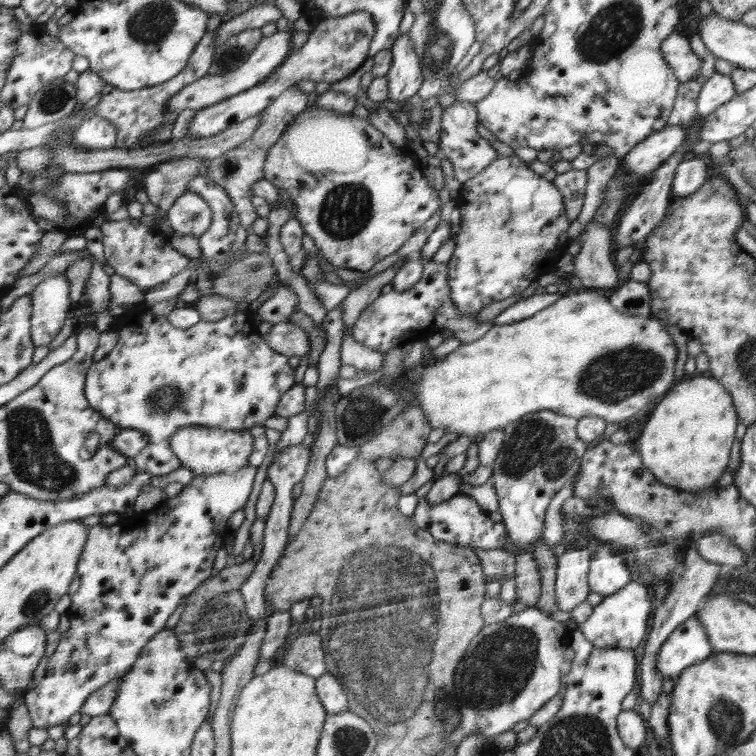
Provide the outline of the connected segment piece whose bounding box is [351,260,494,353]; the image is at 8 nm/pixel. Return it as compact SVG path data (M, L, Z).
M427 261L424 274L414 287L406 291L392 289L381 295L364 308L358 322L352 327L354 341L362 343L381 353L392 348L401 348L406 344L427 341L432 334L443 330L452 332L462 343L469 343L482 338L494 327L494 320L479 322L477 313L460 313L454 305L449 284L449 264L447 262Z

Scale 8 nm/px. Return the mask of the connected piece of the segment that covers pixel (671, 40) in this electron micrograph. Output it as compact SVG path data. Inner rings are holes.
M675 32L661 46L666 62L673 68L679 81L688 82L700 74L703 61L691 48L686 37Z

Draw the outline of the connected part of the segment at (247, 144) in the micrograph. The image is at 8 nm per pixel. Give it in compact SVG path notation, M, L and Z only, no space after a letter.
M294 83L287 88L270 106L260 112L260 121L252 133L250 139L240 143L240 146L230 149L224 154L207 161L207 178L215 185L226 188L232 205L235 206L241 219L241 225L246 230L251 231L252 224L258 217L257 210L253 206L251 199L255 194L255 186L264 178L263 166L266 162L267 154L276 148L277 140L282 136L284 129L288 127L296 116L302 111L306 111L307 93L296 87Z

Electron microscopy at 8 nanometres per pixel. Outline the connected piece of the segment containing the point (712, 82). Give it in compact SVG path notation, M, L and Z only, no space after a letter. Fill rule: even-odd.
M715 72L706 79L696 97L697 114L702 119L712 115L736 96L736 85L730 75Z

